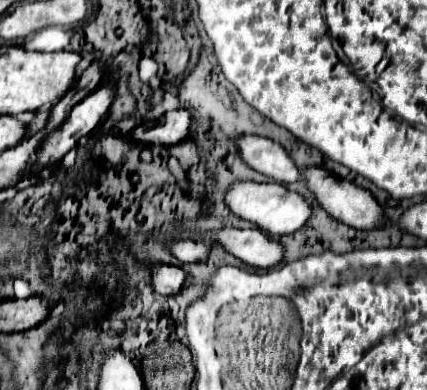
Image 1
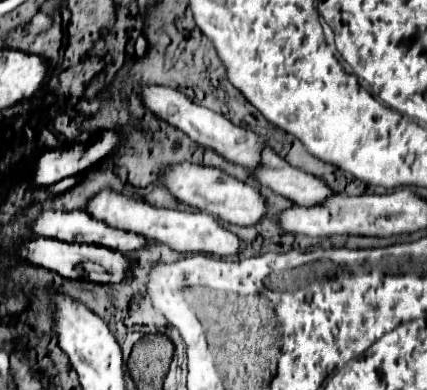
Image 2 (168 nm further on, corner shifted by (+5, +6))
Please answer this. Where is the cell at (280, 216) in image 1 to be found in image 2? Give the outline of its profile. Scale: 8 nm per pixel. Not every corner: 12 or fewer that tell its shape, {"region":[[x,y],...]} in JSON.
{"region":[[181,163],[161,183],[221,221],[257,225],[267,199],[217,167]]}

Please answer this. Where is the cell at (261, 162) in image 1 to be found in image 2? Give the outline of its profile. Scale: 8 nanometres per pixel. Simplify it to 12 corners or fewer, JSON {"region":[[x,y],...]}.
{"region":[[169,87],[141,89],[157,117],[251,171],[265,145],[253,131]]}

